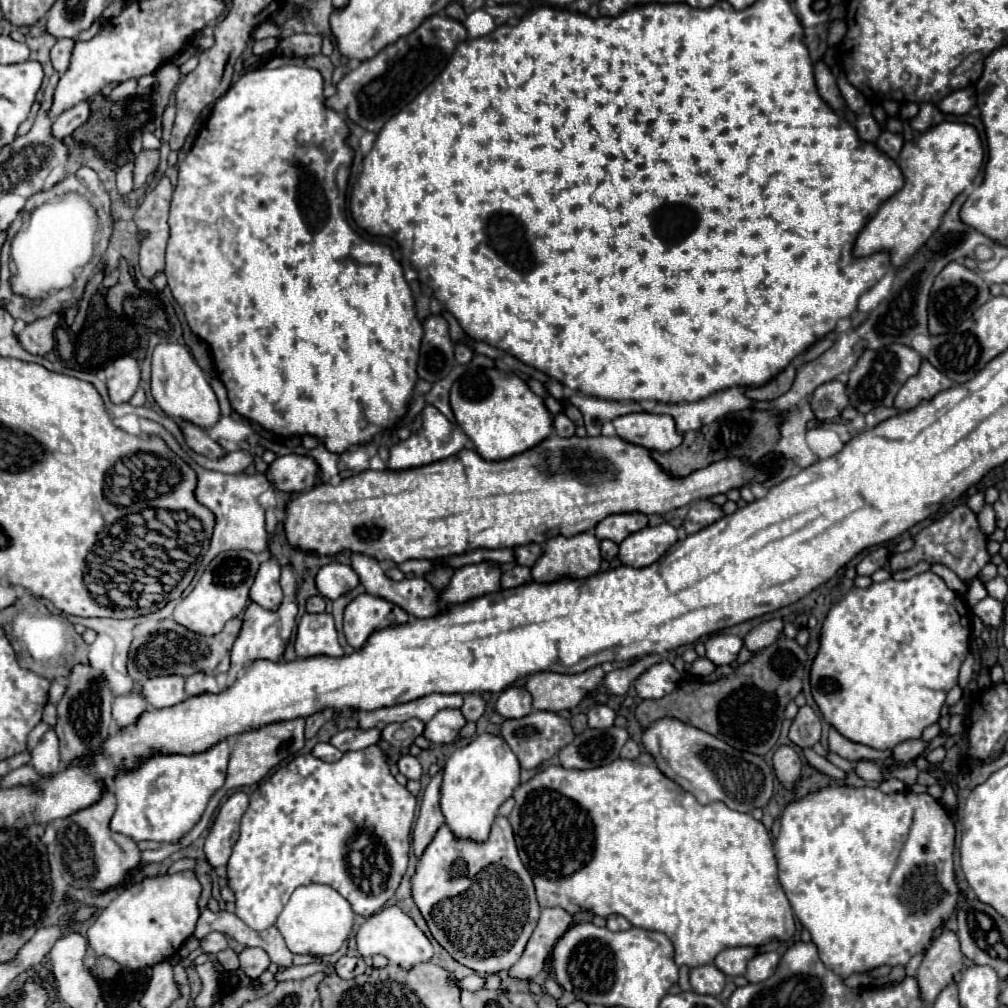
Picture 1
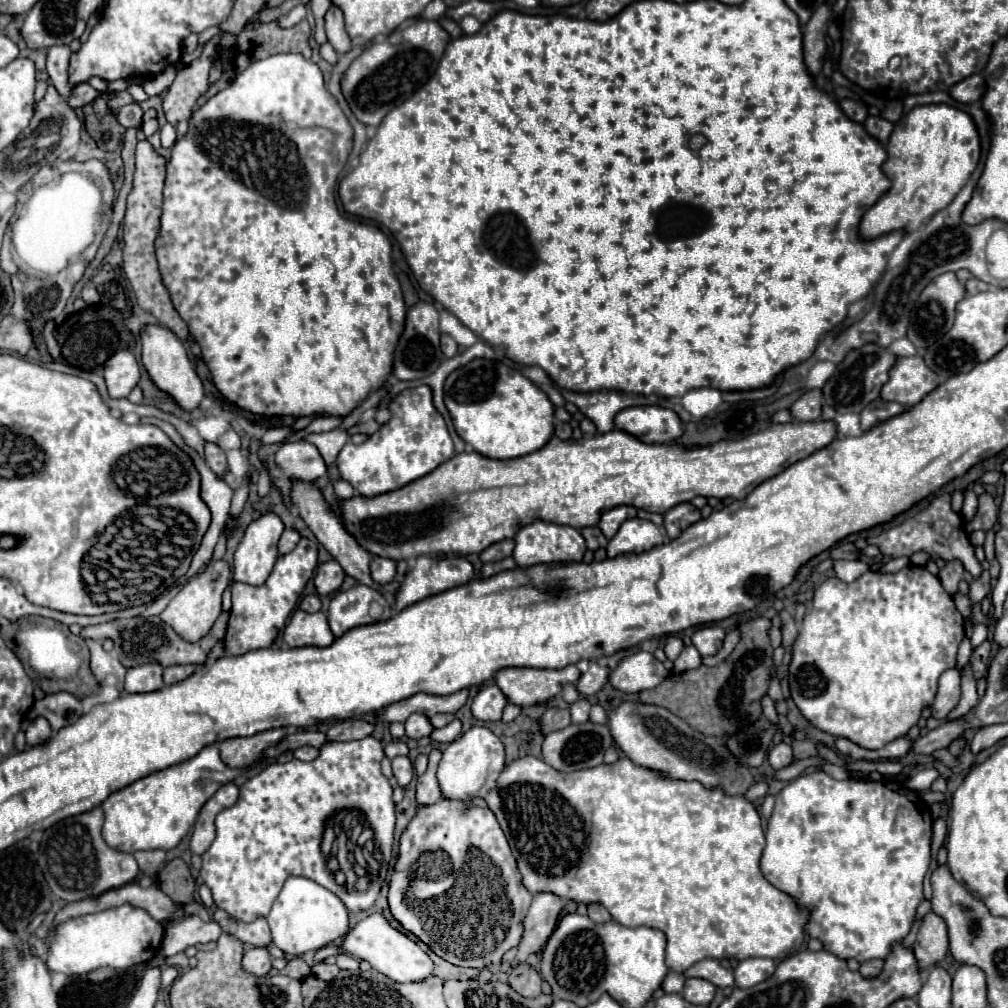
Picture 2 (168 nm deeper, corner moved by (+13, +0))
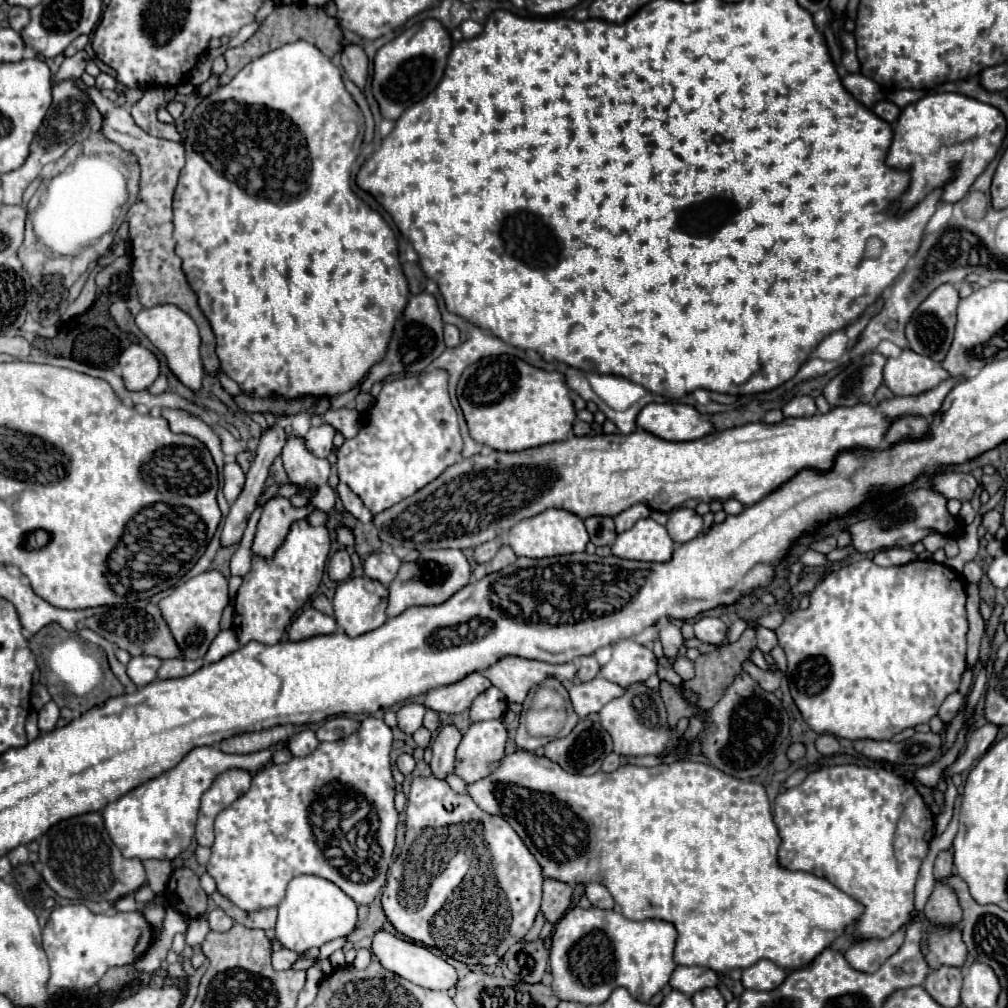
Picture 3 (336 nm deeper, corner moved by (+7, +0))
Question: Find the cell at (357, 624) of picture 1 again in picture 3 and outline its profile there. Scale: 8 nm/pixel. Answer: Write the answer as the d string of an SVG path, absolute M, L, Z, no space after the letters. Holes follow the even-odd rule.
M350 577L336 587L334 619L336 619L338 627L350 637L358 637L362 633L368 633L368 631L384 625L388 619L386 607L388 607L388 589L378 581L372 581L368 577Z

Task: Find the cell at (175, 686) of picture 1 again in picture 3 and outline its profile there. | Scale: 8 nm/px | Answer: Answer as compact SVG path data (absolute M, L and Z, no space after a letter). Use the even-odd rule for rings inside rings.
M132 657L128 663L128 677L134 681L134 685L142 687L158 679L158 669L162 661L158 657Z

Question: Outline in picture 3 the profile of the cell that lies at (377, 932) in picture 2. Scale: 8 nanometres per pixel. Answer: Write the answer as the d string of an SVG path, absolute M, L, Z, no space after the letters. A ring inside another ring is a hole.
M376 931L372 935L372 953L376 955L376 959L380 961L380 965L384 969L388 969L388 971L400 975L402 979L408 979L420 987L446 991L456 983L456 971L452 965L446 963L446 959L434 955L428 947L412 943L412 941L404 941L390 931Z

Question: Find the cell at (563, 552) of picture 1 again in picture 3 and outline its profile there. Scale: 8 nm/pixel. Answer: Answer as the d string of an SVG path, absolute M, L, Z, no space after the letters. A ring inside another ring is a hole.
M546 509L540 515L534 515L530 519L522 519L508 533L508 545L514 549L514 553L518 557L532 557L532 559L580 553L586 549L588 541L590 541L590 537L586 533L584 521L580 517L564 511L564 509Z

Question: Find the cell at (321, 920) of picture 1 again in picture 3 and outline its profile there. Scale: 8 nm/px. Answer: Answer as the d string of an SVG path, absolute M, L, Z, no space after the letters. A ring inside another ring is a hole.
M300 875L288 883L286 895L278 905L276 937L282 947L302 953L310 947L322 947L324 943L346 937L356 925L358 905L332 881L316 875Z

